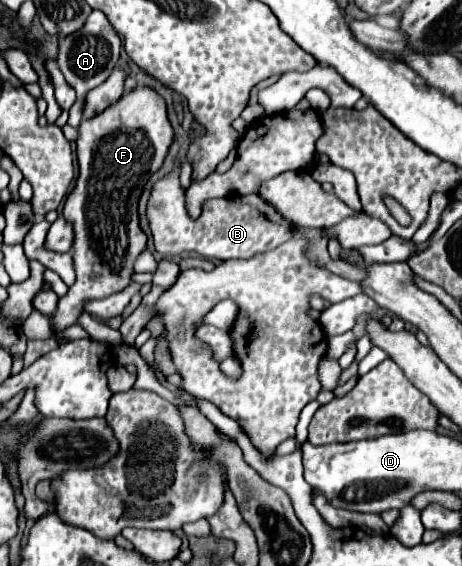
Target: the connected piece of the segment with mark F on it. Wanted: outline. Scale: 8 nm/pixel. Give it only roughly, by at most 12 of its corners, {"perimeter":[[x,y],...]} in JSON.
{"perimeter":[[123,93],[79,125],[77,281],[53,329],[85,299],[131,283],[145,249],[139,197],[175,133],[163,97]]}

